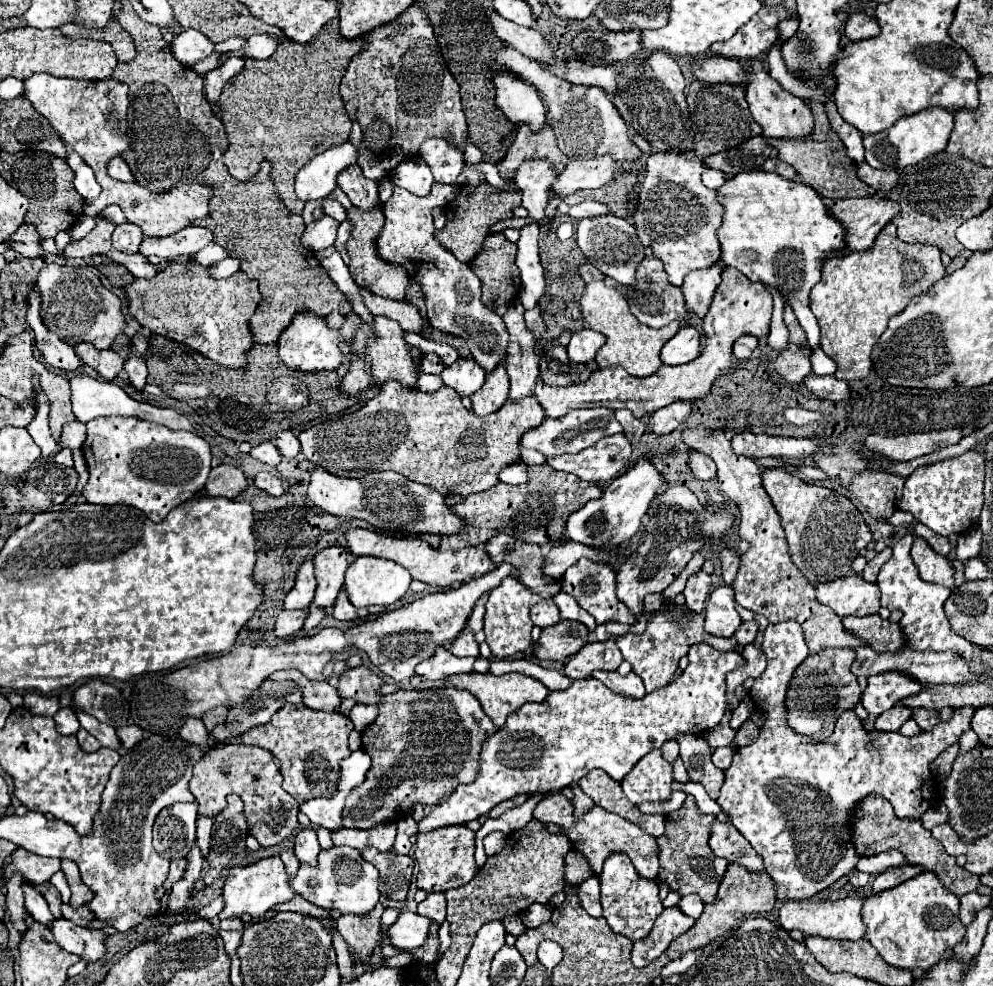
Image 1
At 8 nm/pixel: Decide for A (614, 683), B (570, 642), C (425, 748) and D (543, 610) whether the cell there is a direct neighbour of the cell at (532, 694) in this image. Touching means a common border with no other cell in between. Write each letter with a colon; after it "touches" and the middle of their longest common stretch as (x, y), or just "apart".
A: apart
B: apart
C: touches (478, 702)
D: apart

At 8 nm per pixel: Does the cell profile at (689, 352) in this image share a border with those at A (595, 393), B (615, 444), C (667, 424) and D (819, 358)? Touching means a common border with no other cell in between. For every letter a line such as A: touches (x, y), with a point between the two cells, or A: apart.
A: touches (690, 361)
B: apart
C: apart
D: apart

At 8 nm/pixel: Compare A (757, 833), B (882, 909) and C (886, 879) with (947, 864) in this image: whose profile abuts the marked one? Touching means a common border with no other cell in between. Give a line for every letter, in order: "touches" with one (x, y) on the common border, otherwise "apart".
A: touches (893, 811)
B: touches (942, 882)
C: touches (916, 865)

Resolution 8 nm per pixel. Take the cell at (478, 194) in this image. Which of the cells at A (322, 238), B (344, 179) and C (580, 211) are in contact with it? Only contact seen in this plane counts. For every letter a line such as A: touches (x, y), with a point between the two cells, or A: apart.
A: apart
B: apart
C: apart

